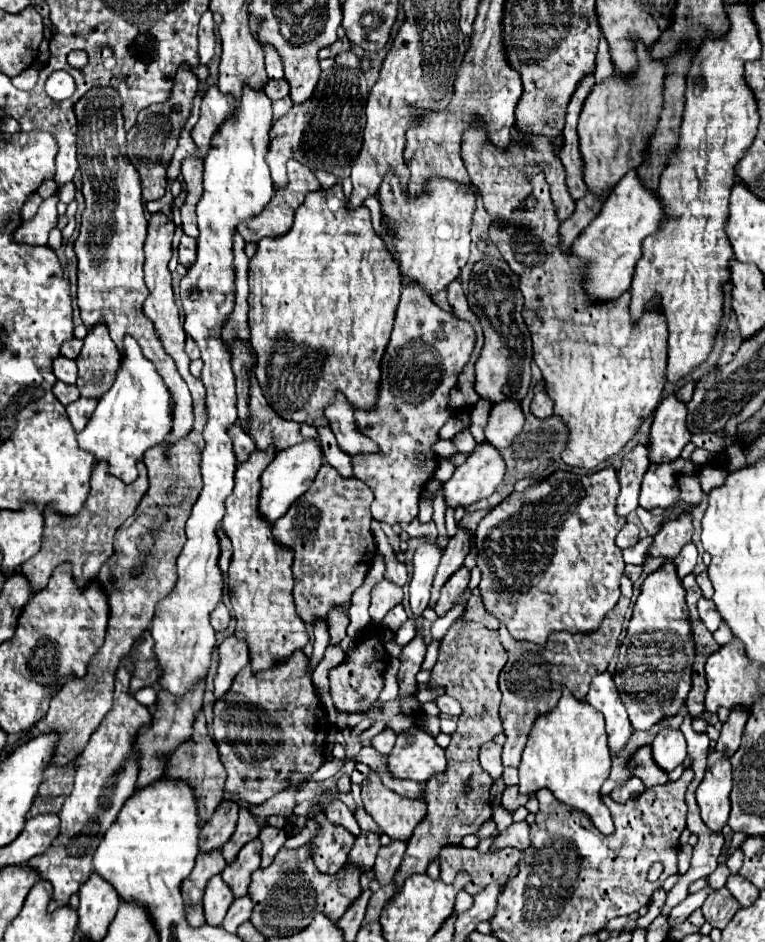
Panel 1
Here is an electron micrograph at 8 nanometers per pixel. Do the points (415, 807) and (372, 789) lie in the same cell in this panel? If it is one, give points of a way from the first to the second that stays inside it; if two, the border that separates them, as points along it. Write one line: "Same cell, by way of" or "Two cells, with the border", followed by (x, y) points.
Same cell, by way of (411, 808)

